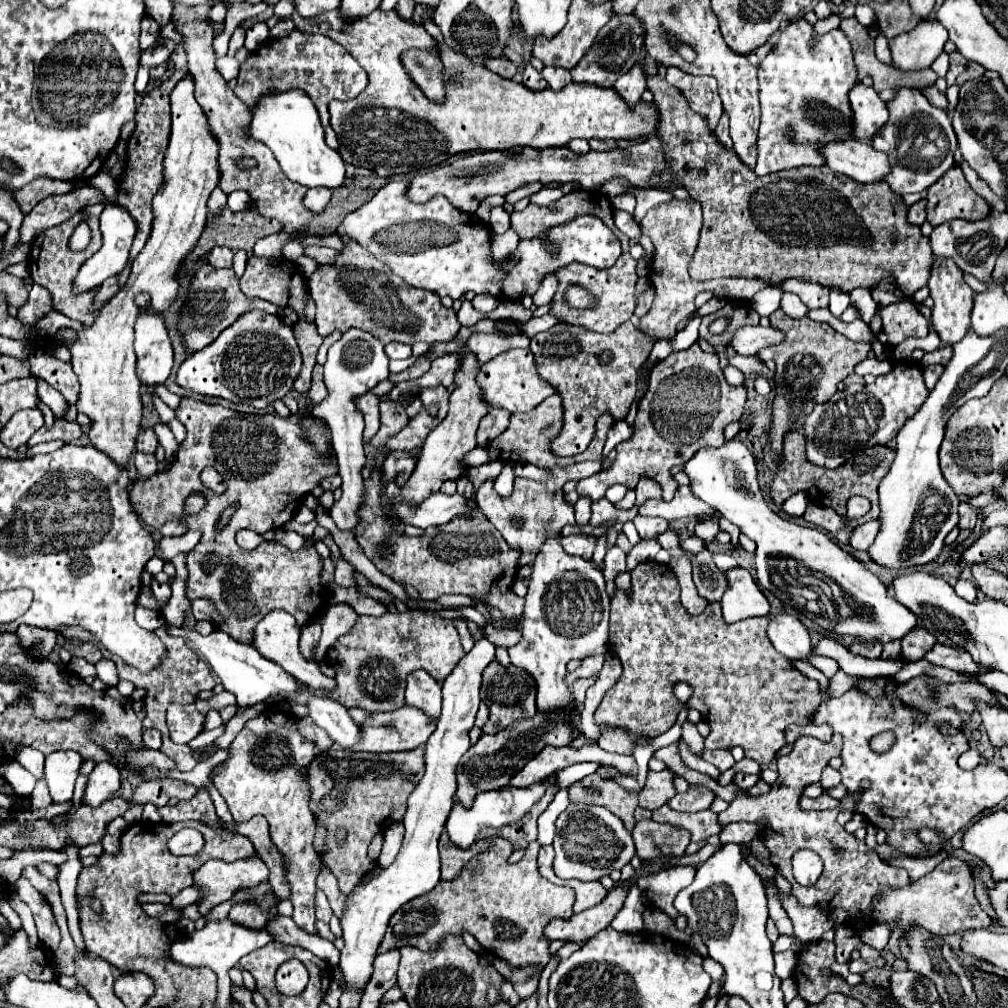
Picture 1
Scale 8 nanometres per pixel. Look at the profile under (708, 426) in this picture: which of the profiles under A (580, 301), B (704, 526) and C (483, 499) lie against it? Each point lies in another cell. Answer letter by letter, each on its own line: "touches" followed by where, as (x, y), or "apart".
A: apart
B: apart
C: touches (590, 475)

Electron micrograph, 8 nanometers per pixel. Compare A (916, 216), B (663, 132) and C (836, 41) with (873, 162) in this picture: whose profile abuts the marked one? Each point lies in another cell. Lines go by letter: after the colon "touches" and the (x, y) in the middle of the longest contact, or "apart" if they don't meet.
A: apart
B: touches (850, 177)
C: touches (828, 142)

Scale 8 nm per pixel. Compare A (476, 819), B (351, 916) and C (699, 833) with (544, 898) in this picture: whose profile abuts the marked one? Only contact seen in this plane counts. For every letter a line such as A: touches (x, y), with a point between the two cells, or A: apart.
A: touches (484, 828)
B: touches (398, 909)
C: apart

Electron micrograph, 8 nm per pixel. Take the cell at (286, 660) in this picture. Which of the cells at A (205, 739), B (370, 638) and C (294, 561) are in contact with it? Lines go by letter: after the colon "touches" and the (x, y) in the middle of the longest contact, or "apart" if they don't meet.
A: apart
B: touches (326, 689)
C: touches (267, 614)

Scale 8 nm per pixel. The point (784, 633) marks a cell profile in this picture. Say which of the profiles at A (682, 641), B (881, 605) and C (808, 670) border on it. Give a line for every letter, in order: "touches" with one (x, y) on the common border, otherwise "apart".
A: touches (772, 643)
B: apart
C: touches (799, 659)

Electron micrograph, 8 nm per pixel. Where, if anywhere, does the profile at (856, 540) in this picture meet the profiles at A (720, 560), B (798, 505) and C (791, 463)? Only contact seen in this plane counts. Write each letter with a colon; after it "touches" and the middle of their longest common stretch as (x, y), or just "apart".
A: apart
B: apart
C: touches (865, 522)

